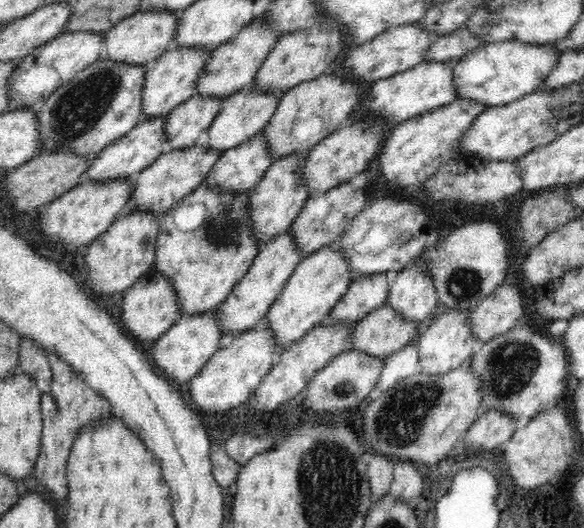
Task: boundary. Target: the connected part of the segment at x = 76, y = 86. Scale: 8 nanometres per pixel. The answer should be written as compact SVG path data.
M102 56L52 92L37 114L37 154L71 150L95 158L106 146L130 132L142 119L145 66L112 62Z

